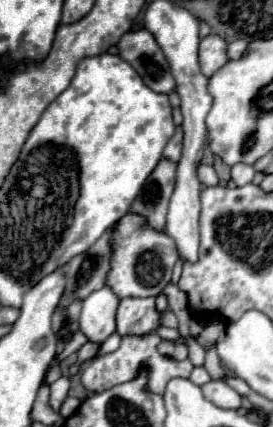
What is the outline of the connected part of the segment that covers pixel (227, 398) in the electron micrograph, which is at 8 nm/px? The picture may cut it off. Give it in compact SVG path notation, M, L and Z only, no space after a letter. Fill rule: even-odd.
M210 380L208 384L202 386L202 392L204 392L206 400L216 404L218 408L230 408L230 410L240 410L242 408L242 404L240 404L242 396L220 380Z

